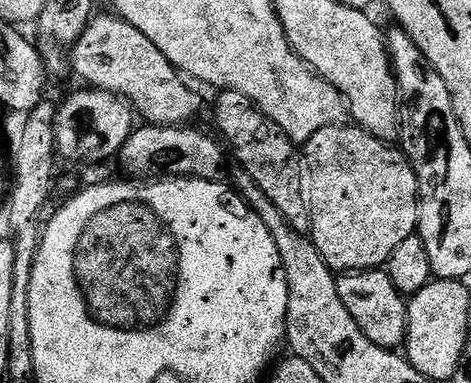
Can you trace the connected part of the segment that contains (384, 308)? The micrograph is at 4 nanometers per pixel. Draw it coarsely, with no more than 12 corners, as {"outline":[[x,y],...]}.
{"outline":[[386,270],[348,271],[337,294],[373,345],[407,341],[408,300]]}

